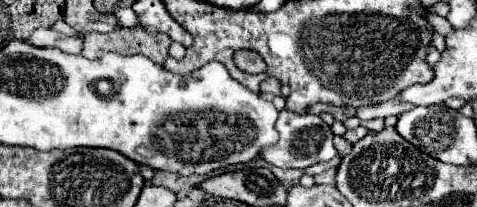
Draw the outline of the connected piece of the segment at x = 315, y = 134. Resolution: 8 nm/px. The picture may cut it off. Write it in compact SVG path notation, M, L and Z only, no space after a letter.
M288 109L280 111L280 117L276 121L276 129L280 133L280 139L278 143L270 145L270 147L264 147L260 151L260 159L268 161L270 165L274 167L282 167L282 169L306 169L314 163L320 163L320 161L330 161L334 155L336 155L336 149L332 145L332 131L330 127L318 117L318 115L298 115L298 113L292 113Z

